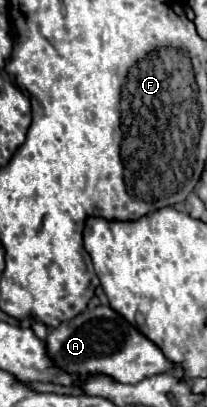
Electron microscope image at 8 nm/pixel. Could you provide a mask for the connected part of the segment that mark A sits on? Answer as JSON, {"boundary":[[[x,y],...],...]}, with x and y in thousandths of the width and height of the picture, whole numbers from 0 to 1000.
{"boundary":[[[473,749],[444,764],[396,764],[377,779],[251,808],[222,828],[232,867],[309,912],[386,916],[396,926],[454,916],[512,916],[580,941],[667,941],[696,926],[831,912],[850,897],[812,887],[783,862],[628,799],[580,769],[522,749]]]}

